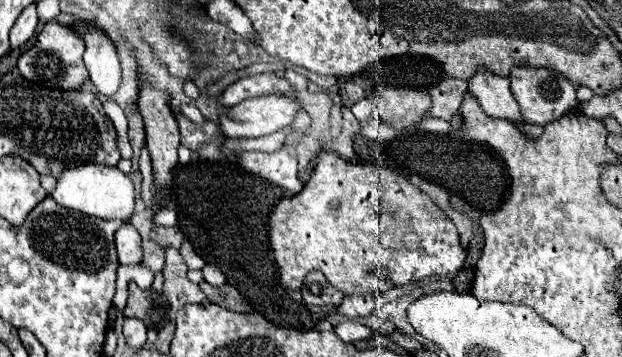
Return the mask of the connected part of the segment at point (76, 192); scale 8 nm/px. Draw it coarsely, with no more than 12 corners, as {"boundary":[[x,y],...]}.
{"boundary":[[118,167],[62,171],[52,199],[92,217],[128,221],[134,185]]}

